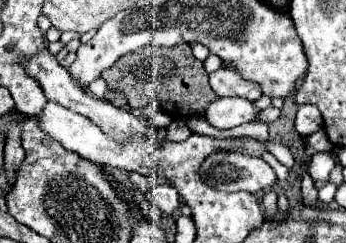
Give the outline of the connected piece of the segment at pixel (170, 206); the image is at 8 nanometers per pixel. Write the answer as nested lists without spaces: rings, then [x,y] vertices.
[[[158,185],[148,193],[148,199],[166,215],[180,209],[180,195],[172,185]]]

